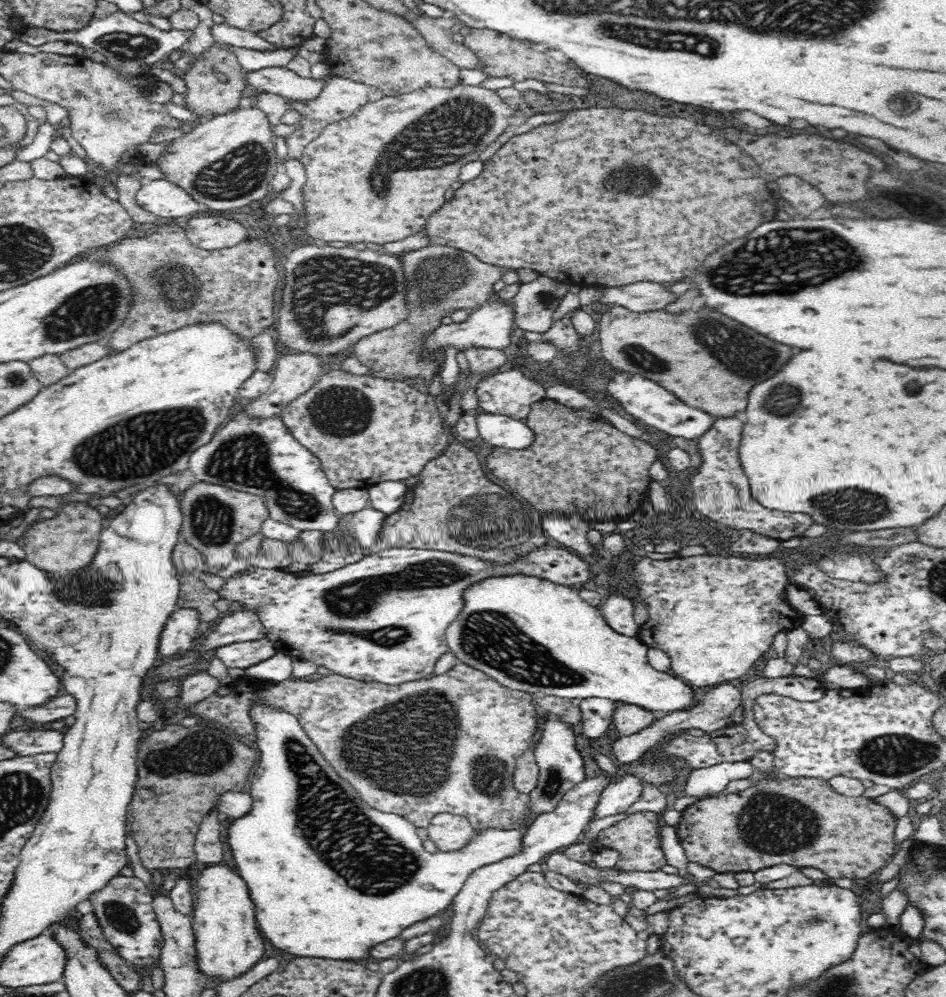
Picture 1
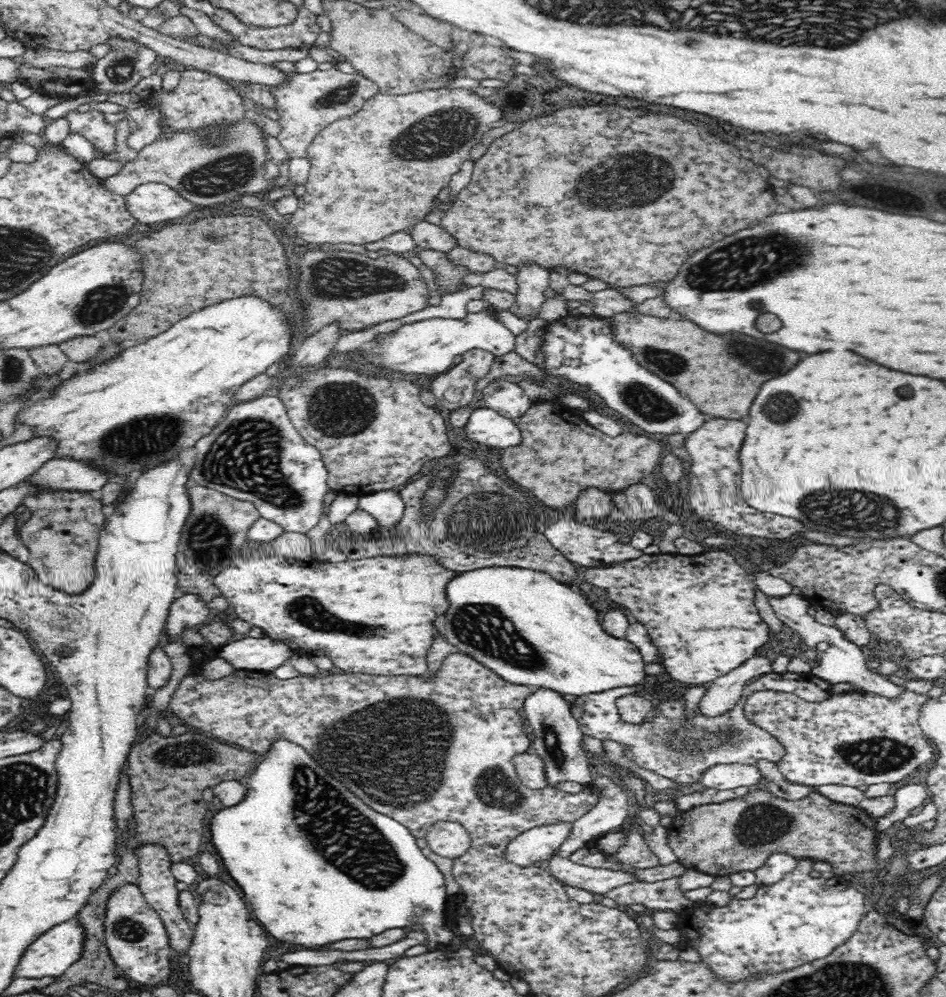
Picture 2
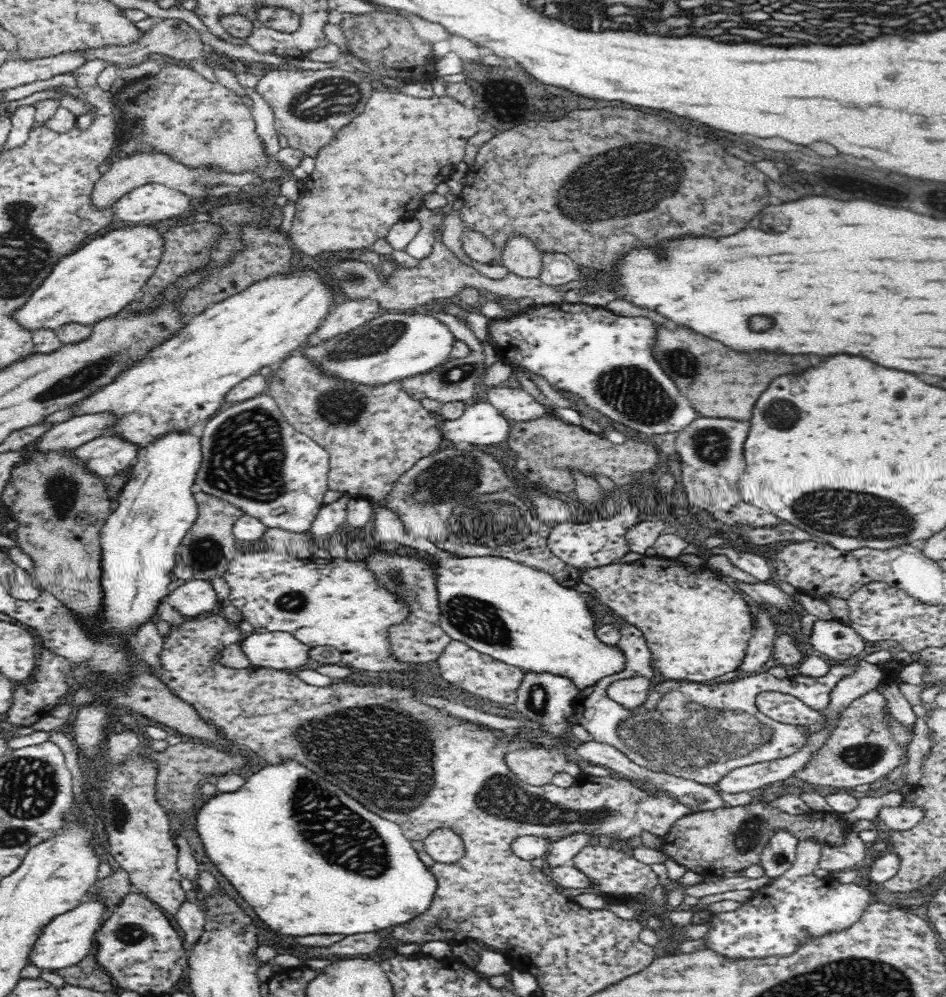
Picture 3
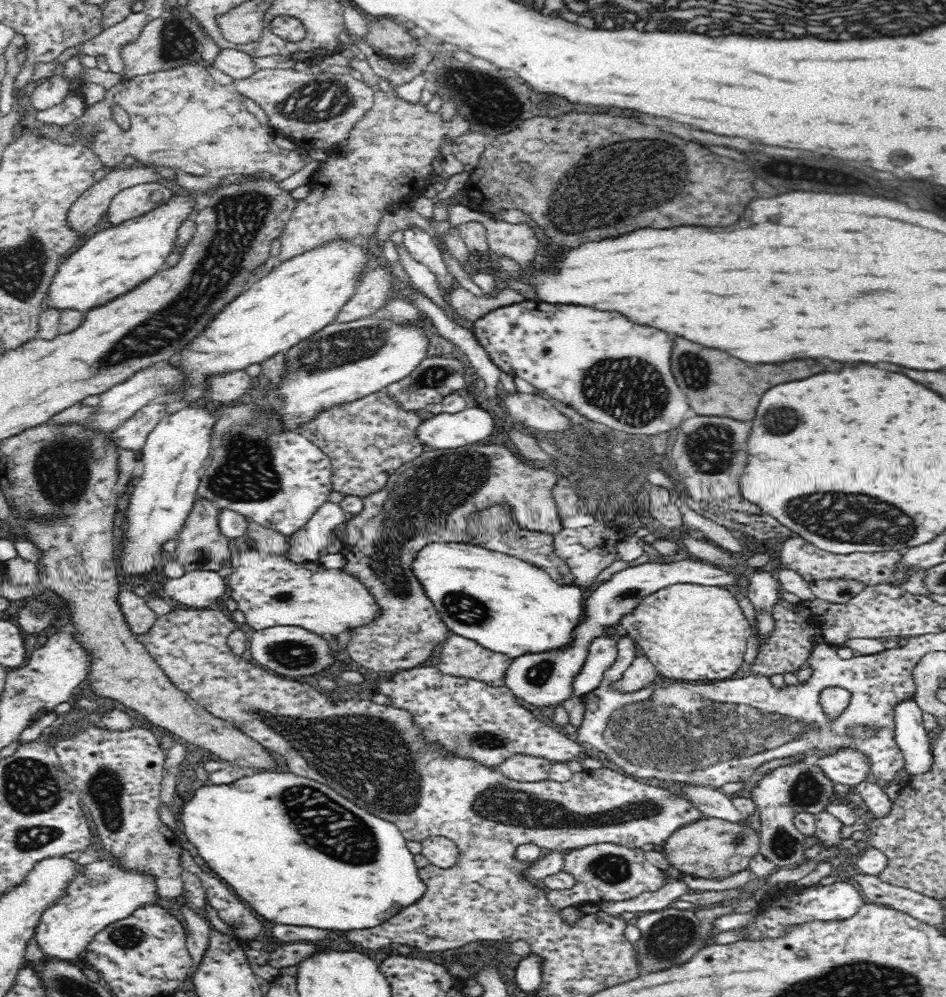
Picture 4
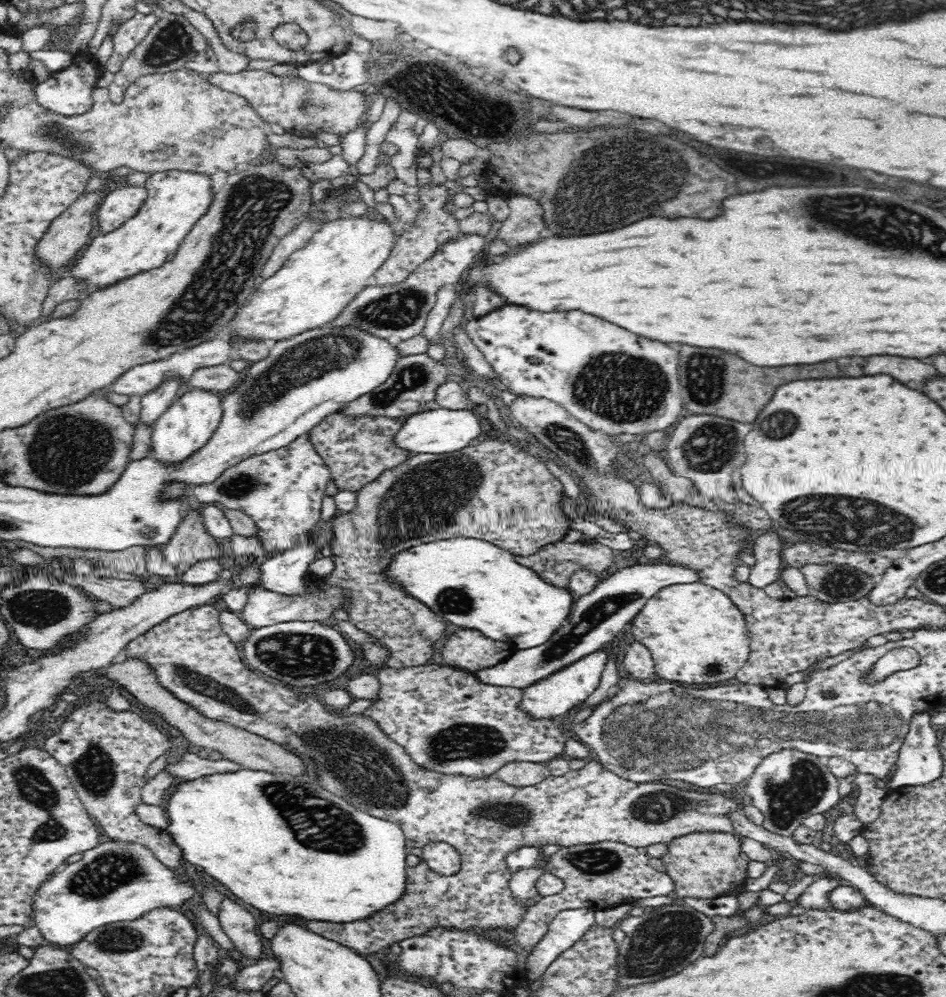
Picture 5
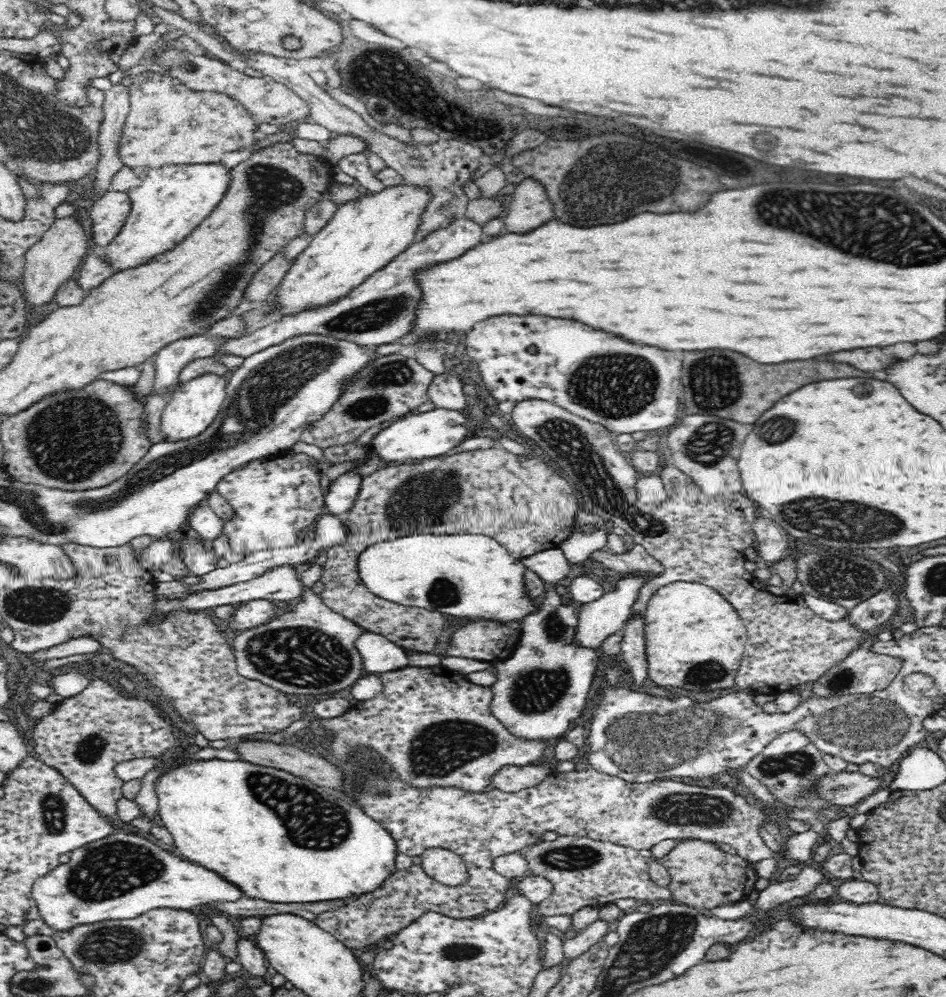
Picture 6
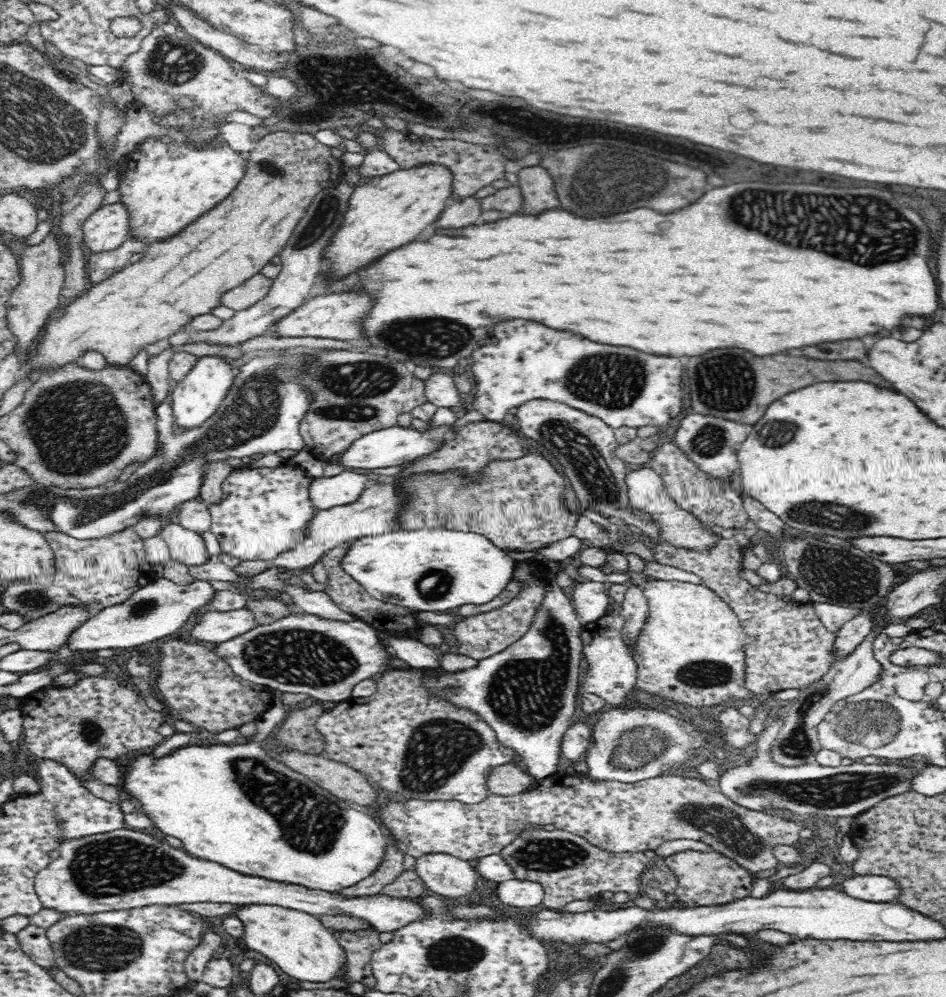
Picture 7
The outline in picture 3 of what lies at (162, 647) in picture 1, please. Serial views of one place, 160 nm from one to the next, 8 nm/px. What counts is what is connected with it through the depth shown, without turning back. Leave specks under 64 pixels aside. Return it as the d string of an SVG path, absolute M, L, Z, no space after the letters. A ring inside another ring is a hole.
M188 580L186 584L173 590L172 594L168 594L164 600L185 619L196 619L196 616L215 610L219 601L216 595L210 581Z

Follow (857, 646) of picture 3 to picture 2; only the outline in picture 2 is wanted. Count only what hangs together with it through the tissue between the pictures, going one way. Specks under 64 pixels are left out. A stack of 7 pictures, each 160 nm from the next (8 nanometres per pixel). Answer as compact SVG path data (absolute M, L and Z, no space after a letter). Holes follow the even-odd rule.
M797 591L786 598L768 598L768 602L773 606L775 614L783 624L789 626L794 632L800 635L800 638L806 643L810 650L814 650L820 664L816 667L809 667L809 671L818 678L825 680L832 687L836 684L849 684L852 688L868 691L869 693L888 695L893 697L904 687L894 684L886 676L878 673L875 669L870 670L864 661L864 655L860 648L848 639L837 629L836 626L822 626L814 620L814 617L808 615L809 602Z

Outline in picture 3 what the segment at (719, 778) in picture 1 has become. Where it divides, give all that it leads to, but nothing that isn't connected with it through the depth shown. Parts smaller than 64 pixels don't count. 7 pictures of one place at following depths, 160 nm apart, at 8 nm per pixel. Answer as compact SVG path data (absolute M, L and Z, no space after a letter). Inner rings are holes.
M822 730L822 732L812 734L813 738L811 742L804 743L804 747L799 752L796 752L796 754L792 754L789 758L734 768L728 774L724 774L714 784L714 788L718 792L736 794L737 792L756 790L756 788L762 788L770 783L778 785L794 776L796 770L802 770L804 768L804 764L814 754L814 750L826 742L826 733L827 730Z

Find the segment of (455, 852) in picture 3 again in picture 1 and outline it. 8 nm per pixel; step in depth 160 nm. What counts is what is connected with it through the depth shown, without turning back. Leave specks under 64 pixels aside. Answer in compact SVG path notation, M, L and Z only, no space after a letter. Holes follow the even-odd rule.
M438 813L431 818L427 826L428 838L441 851L458 850L475 835L470 821L459 814Z

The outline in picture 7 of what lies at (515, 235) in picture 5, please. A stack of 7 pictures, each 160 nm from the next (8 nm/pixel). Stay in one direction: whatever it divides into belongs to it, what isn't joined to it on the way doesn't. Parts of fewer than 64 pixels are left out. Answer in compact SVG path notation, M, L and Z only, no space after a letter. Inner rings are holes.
M536 165L516 168L516 172L522 200L520 214L540 216L546 210L554 210L560 206L552 186L552 177L547 170Z

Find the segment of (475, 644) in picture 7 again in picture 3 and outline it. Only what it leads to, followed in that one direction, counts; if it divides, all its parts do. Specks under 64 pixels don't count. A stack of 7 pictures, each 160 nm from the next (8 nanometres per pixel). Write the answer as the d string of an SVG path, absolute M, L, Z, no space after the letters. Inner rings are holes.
M452 640L437 660L440 676L452 684L462 694L472 694L480 700L488 700L502 706L512 706L518 698L518 690L522 686L524 673L513 666L504 665L503 662L493 660L463 642Z

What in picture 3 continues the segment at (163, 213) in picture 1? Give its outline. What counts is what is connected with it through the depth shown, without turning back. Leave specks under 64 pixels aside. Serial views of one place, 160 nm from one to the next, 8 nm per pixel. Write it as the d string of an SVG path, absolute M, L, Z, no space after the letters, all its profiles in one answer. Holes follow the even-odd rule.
M148 183L128 192L112 204L118 220L152 224L186 212L190 197L160 183Z

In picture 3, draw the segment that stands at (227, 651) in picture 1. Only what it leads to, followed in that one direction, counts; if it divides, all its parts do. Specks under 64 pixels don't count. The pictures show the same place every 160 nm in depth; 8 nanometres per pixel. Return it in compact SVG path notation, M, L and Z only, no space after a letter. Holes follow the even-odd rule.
M287 632L254 633L238 642L251 668L292 672L310 660L310 648Z

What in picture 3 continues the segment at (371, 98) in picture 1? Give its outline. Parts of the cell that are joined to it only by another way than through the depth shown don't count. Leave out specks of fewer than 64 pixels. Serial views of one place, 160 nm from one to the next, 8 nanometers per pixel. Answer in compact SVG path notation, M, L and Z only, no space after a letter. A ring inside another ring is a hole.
M280 67L260 74L256 91L272 106L275 131L286 136L288 146L315 157L339 128L362 114L374 89L358 74L338 68L300 71Z

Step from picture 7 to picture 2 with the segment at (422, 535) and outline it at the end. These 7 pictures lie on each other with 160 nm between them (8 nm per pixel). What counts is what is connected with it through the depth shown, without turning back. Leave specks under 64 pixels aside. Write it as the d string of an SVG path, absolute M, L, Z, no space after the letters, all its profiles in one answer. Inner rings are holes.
M389 488L374 491L372 494L369 492L365 495L362 494L360 496L359 508L369 512L378 519L378 529L376 532L379 532L379 534L375 536L381 536L382 539L388 540L388 538L392 538L393 526L400 520L405 509L405 504L398 488ZM511 566L462 571L458 578L448 584L446 591L450 608L436 624L443 639L509 684L537 686L556 694L577 697L608 692L614 688L640 688L649 696L664 696L668 690L664 675L656 676L656 682L648 684L649 675L640 647L626 638L609 635L598 620L598 611L590 606L586 595L544 571Z

